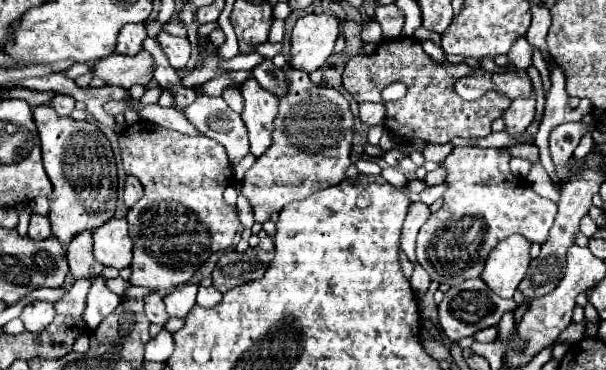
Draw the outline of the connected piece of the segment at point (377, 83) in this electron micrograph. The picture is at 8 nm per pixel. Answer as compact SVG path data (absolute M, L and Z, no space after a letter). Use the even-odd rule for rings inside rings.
M399 37L381 41L371 55L351 57L343 73L343 87L351 93L351 97L355 97L357 103L373 101L385 105L385 129L397 145L409 145L415 139L427 143L449 143L455 137L487 137L491 133L491 123L511 105L511 99L505 95L495 95L495 91L489 91L479 101L463 101L455 93L453 85L459 77L471 75L471 71L473 69L465 63L439 65L421 49L417 39ZM393 81L403 81L407 85L407 97L387 103L381 99L381 91Z

